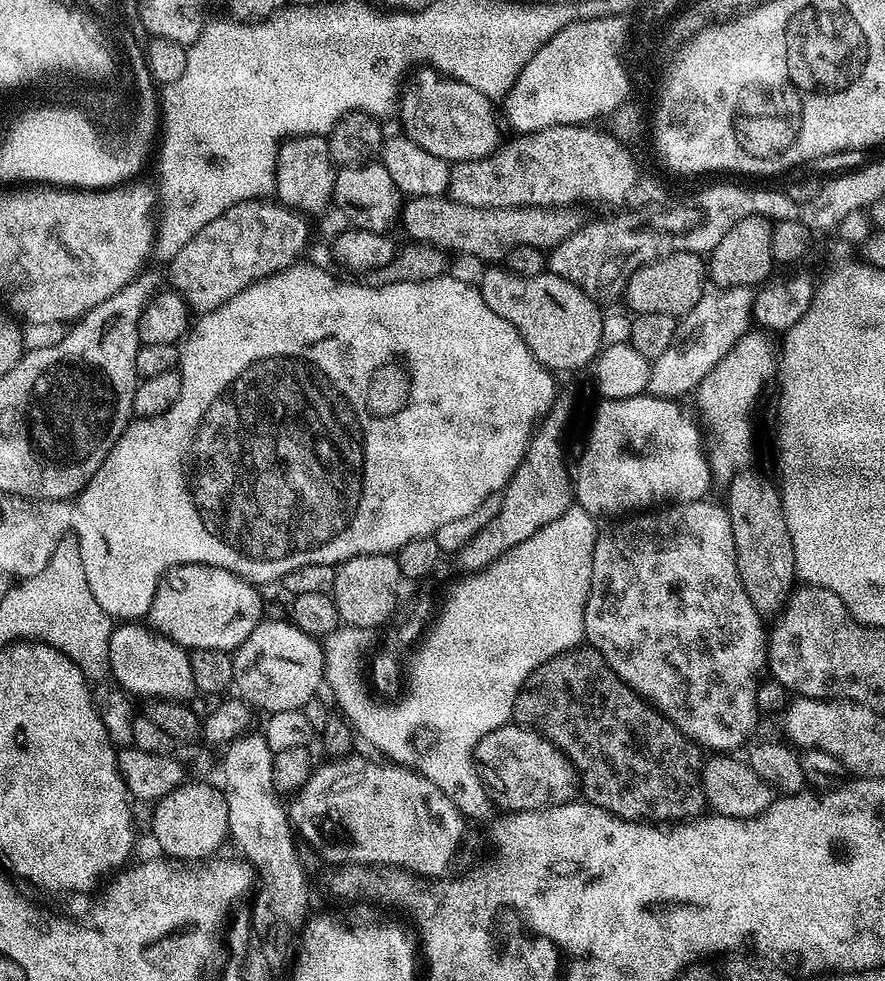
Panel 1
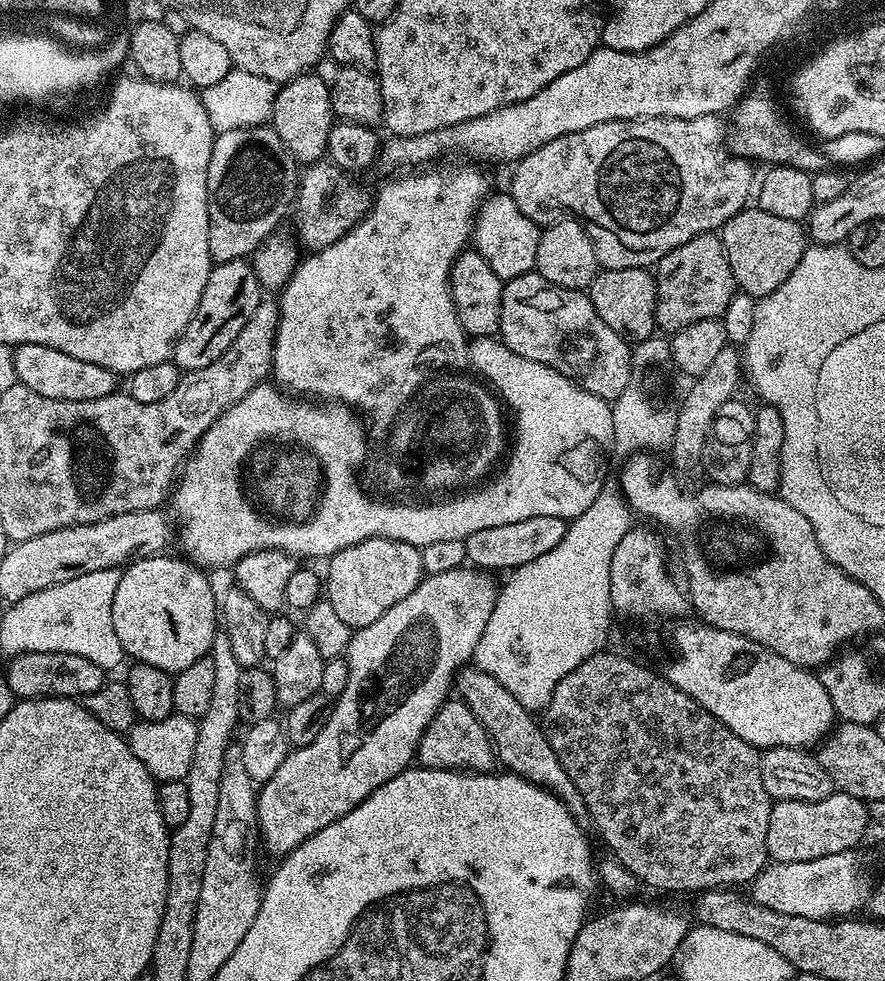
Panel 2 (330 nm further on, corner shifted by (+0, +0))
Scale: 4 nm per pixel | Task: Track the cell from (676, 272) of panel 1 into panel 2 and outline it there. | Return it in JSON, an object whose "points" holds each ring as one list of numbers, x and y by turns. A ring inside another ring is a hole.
{"points":[[605,268,597,271,586,295,592,299,598,318,623,340,639,342,650,339,657,331,656,278,648,268]]}

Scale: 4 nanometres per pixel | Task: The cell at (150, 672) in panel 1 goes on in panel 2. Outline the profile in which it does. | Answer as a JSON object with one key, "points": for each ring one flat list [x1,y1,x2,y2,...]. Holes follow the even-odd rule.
{"points":[[168,555,137,558,121,571,112,617,125,657,175,674,211,653,218,633,218,592,197,565]]}

